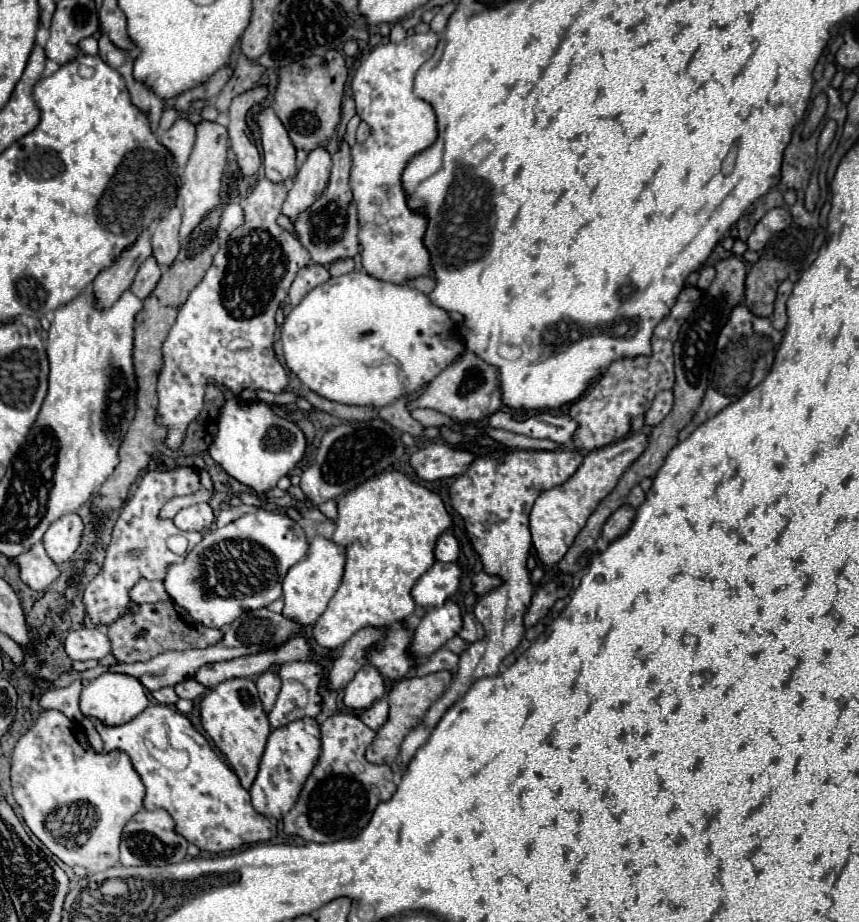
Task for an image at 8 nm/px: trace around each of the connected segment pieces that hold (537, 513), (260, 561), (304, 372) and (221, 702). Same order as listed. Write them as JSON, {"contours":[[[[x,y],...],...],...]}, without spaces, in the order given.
{"contours":[[[[629,433],[627,437],[615,441],[613,445],[605,445],[601,449],[589,451],[581,467],[575,471],[575,475],[559,487],[561,493],[553,493],[551,489],[551,491],[543,491],[537,497],[531,511],[531,535],[543,565],[557,565],[563,559],[575,535],[585,527],[587,517],[597,509],[597,505],[605,499],[605,495],[613,491],[617,479],[621,479],[627,467],[645,451],[645,447],[647,447],[645,433]]],[[[259,509],[225,527],[209,529],[181,563],[167,567],[163,585],[169,597],[205,627],[221,629],[241,611],[261,609],[283,595],[281,581],[291,565],[307,553],[307,539],[295,521],[283,513]]],[[[363,271],[329,279],[309,291],[285,317],[281,325],[281,345],[287,367],[311,391],[329,401],[371,405],[377,409],[413,393],[419,385],[429,383],[459,353],[463,353],[463,343],[453,321],[443,309],[433,305],[425,293],[407,285],[379,281]]],[[[227,679],[215,685],[213,689],[205,691],[199,707],[201,707],[201,725],[205,733],[213,739],[215,747],[227,757],[241,785],[249,789],[259,771],[259,761],[269,737],[269,721],[261,707],[255,683],[251,679]]]]}

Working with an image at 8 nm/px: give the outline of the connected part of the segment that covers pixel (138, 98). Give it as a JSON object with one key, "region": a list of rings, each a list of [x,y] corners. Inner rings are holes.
{"region":[[[127,57],[125,63],[121,67],[117,67],[117,71],[123,75],[123,79],[127,83],[127,89],[129,89],[129,95],[131,95],[131,103],[141,113],[147,115],[149,125],[153,127],[153,133],[155,133],[157,125],[159,125],[159,117],[163,113],[163,101],[155,93],[151,93],[145,85],[141,85],[139,81],[133,79],[133,73],[131,73],[133,71],[133,59],[131,57]]]}

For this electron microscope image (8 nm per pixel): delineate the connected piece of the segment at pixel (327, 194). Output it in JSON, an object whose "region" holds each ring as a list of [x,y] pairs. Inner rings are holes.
{"region":[[[339,141],[337,151],[333,153],[333,169],[327,183],[327,189],[321,193],[321,197],[309,205],[297,219],[293,219],[295,235],[299,243],[307,249],[313,263],[319,265],[331,265],[337,259],[355,257],[359,253],[359,221],[357,221],[357,207],[351,195],[349,187],[349,169],[351,169],[351,155],[347,141]]]}

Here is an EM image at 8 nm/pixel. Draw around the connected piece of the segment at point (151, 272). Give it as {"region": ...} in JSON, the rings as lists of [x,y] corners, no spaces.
{"region":[[[153,255],[149,257],[149,259],[145,259],[145,263],[139,267],[139,271],[137,271],[137,275],[135,275],[135,281],[133,281],[133,285],[131,285],[131,291],[137,295],[137,297],[141,297],[141,299],[145,299],[151,291],[153,291],[153,287],[159,283],[159,279],[161,279],[161,267],[159,267],[159,263],[153,259]]]}

